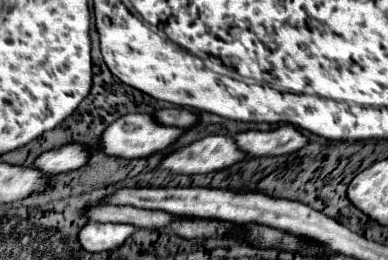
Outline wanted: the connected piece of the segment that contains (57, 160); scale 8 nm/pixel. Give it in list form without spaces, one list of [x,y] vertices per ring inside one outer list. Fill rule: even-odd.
[[[71,143],[71,145],[63,145],[57,149],[49,149],[43,151],[35,161],[35,169],[43,169],[43,173],[63,173],[63,171],[73,171],[79,169],[81,165],[85,165],[89,159],[89,149],[85,145],[79,143]]]

